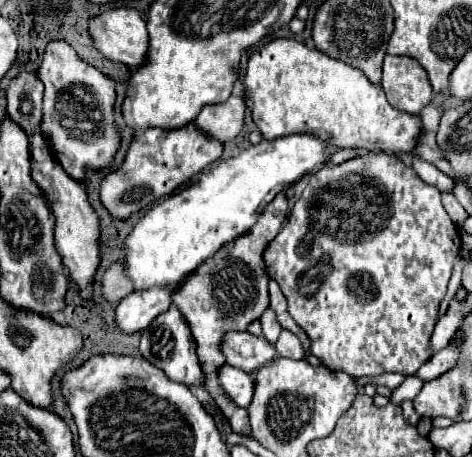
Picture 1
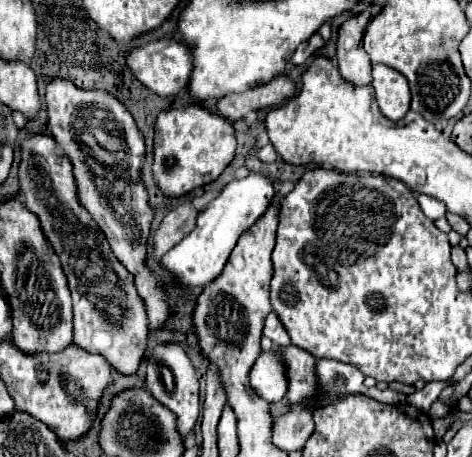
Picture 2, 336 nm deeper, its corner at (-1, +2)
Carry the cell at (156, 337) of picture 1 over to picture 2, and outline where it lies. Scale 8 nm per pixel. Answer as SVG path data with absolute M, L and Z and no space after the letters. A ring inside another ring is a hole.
M162 342L152 348L150 358L146 360L146 388L158 402L168 406L178 416L178 430L182 438L186 438L196 424L200 412L200 398L196 370L182 346L178 346L176 342Z

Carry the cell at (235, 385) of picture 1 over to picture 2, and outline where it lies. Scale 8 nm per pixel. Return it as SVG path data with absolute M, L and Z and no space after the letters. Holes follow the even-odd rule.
M268 350L258 356L250 370L250 386L266 402L280 402L286 394L286 372L276 352Z

